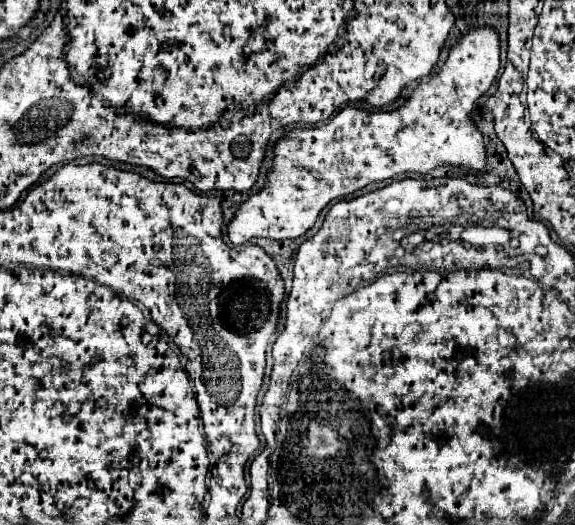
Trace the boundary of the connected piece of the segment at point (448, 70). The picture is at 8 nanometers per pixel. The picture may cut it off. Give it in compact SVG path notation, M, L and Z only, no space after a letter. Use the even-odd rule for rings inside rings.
M488 26L472 28L450 50L440 72L420 82L402 108L394 112L344 108L324 126L292 130L274 146L276 156L268 184L240 206L228 226L230 242L238 246L258 236L280 242L294 240L314 226L328 202L400 172L426 174L438 164L484 170L486 150L482 134L472 126L470 112L494 82L498 68L498 34Z

